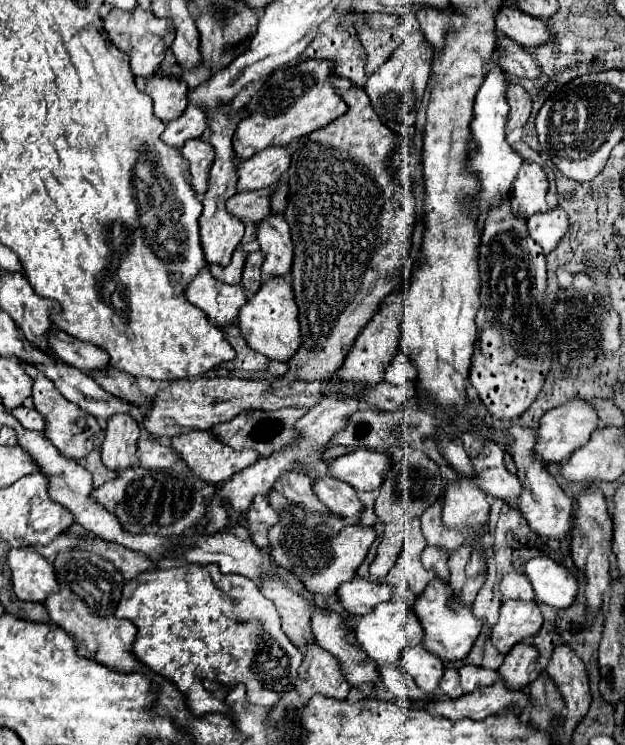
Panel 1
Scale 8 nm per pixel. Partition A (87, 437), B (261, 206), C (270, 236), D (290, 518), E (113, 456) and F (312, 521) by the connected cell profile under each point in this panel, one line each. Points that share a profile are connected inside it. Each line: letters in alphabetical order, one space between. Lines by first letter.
A
B
C
D F
E

